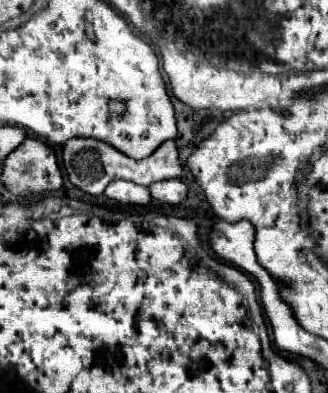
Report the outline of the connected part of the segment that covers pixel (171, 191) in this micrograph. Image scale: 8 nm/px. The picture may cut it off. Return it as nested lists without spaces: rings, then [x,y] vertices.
[[[167,179],[149,185],[149,193],[155,201],[167,203],[167,205],[177,205],[187,197],[187,187],[179,179]]]

